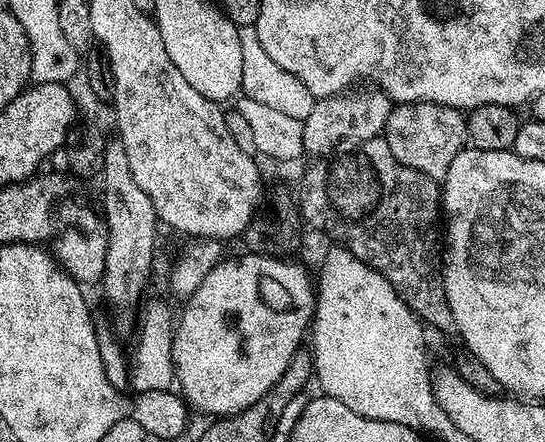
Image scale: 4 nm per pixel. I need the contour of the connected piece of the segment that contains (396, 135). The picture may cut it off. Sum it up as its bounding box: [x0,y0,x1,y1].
[384,102,467,180]

